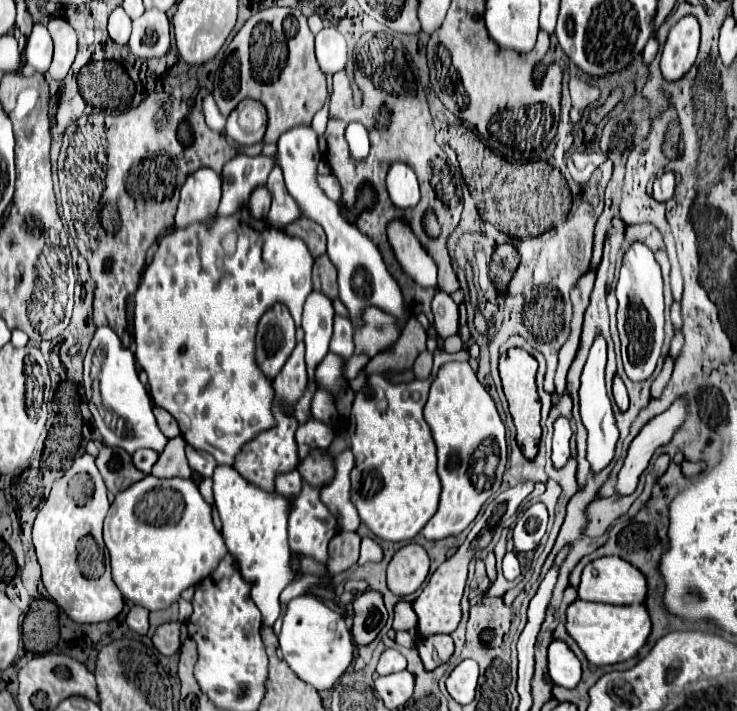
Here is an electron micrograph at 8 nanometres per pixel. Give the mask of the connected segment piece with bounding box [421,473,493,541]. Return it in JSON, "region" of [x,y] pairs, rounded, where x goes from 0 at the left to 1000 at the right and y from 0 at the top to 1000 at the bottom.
{"region":[[[636,665],[615,671],[609,682],[601,682],[596,716],[571,744],[574,755],[596,761],[609,752],[623,752],[647,727],[653,710],[666,696],[669,696],[669,682],[664,682],[664,688],[647,688]]]}

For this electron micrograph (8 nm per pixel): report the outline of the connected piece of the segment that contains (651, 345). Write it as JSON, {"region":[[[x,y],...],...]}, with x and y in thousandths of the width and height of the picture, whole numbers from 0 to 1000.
{"region":[[[859,342],[845,361],[845,376],[837,398],[837,460],[843,471],[843,499],[848,525],[856,536],[875,536],[886,527],[902,477],[900,446],[900,392],[886,353],[872,342]]]}

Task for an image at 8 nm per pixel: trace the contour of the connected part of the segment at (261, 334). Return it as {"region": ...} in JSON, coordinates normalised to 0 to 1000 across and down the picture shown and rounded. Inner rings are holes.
{"region":[[[376,426],[354,446],[346,485],[346,508],[351,519],[370,533],[400,491],[400,454],[387,429]]]}

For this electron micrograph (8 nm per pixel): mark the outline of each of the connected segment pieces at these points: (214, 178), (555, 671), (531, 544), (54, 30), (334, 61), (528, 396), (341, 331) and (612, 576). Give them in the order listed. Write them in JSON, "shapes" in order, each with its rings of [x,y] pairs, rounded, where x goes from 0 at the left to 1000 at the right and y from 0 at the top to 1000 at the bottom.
{"shapes":[[[[273,235],[254,249],[246,263],[246,283],[237,302],[237,319],[256,319],[262,314],[278,314],[297,288],[300,280],[300,252],[284,238]]],[[[753,899],[745,907],[745,949],[753,963],[772,969],[783,966],[788,958],[788,930],[761,899]]],[[[704,741],[704,747],[699,744],[696,747],[696,761],[699,761],[699,772],[701,775],[718,775],[718,772],[726,772],[737,755],[739,744],[729,744],[726,752],[718,752],[718,747],[712,741]]],[[[69,27],[64,35],[72,58],[75,58],[75,77],[66,94],[66,105],[77,114],[88,111],[104,75],[104,46],[88,27]]],[[[441,38],[427,49],[427,75],[438,103],[452,105],[468,97],[471,63],[468,52],[455,38]]],[[[704,488],[688,491],[677,505],[677,525],[680,525],[680,536],[682,536],[682,550],[691,564],[691,578],[696,584],[696,592],[701,601],[701,623],[715,646],[726,646],[731,617],[734,617],[734,598],[731,598],[734,564],[731,564],[729,539],[726,539],[729,505]]],[[[455,443],[455,466],[449,474],[449,494],[474,505],[482,496],[482,482],[479,482],[479,457],[471,446]]],[[[815,783],[802,789],[788,809],[786,823],[786,842],[791,845],[807,845],[807,848],[834,848],[834,851],[856,851],[856,848],[872,848],[878,837],[878,817],[875,809],[853,795],[853,789],[843,783]]]]}

